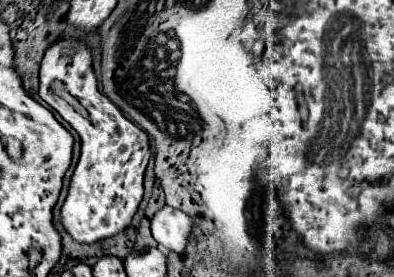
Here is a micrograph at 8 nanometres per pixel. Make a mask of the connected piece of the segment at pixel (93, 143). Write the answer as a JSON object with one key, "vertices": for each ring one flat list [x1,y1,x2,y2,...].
{"vertices":[[57,39,45,49,41,69,39,69,39,95,41,99,55,109,65,121,71,123,71,127,81,137,81,157,75,167,75,173,71,177,69,195,61,207,61,221,63,227,71,233,71,237,79,243,95,243,99,239,105,239,109,235,115,235,117,231,123,231,129,227,133,215,137,213,137,207,143,197,143,173,149,163,151,151,149,151,149,137,141,127,137,127,133,121,129,121,123,111,111,103,107,95,103,95,97,87,97,77,93,73,93,55,87,45,81,41,71,39]]}

